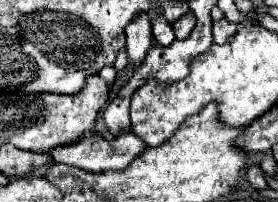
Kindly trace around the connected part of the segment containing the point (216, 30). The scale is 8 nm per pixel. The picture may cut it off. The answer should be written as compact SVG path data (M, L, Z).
M225 18L219 20L219 22L215 22L213 24L213 42L217 42L219 45L225 44L229 40L229 36L235 34L235 30L237 30L237 24L227 22Z

